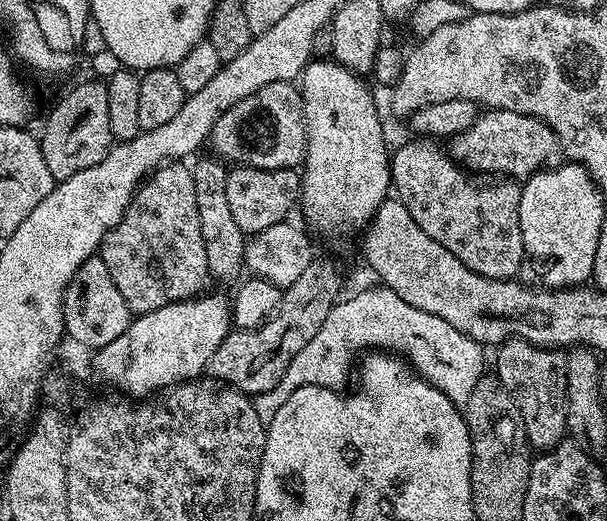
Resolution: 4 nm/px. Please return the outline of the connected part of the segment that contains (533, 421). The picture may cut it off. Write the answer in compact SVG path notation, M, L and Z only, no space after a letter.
M510 338L499 343L494 373L502 380L506 392L514 400L526 428L528 445L533 451L552 450L565 441L568 434L568 401L566 376L568 356L563 349L535 346L521 338Z

